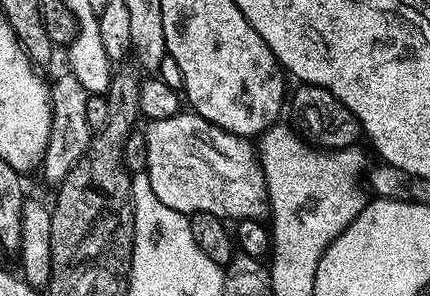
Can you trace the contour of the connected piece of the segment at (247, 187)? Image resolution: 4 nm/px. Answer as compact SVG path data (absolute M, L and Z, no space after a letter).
M182 110L176 116L151 120L144 125L143 135L146 144L145 173L151 182L151 190L155 190L155 198L163 202L163 206L171 206L171 210L179 210L186 214L206 212L222 218L257 218L267 204L265 175L261 169L258 153L248 139L236 136L211 122L192 110Z

